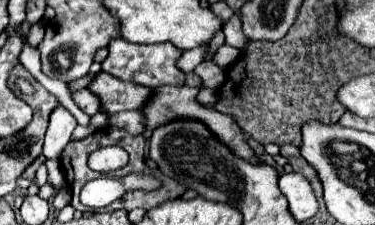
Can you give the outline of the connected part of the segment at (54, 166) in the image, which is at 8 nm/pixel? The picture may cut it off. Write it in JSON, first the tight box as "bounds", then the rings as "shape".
{"bounds":[45,159,65,191],"shape":[[[47,159],[45,165],[47,165],[47,173],[49,173],[49,179],[47,179],[47,181],[51,183],[51,187],[53,187],[55,191],[61,189],[61,187],[65,185],[65,171],[63,171],[61,163]]]}

